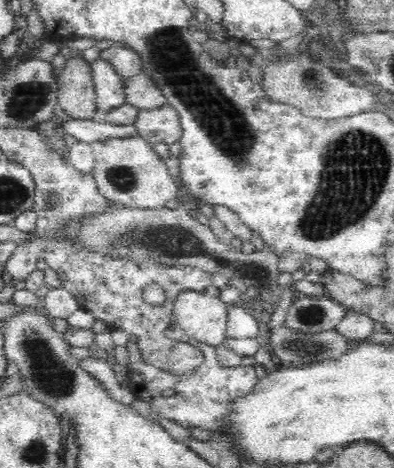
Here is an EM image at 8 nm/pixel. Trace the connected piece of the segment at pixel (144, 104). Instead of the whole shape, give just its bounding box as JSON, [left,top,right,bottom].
[125,71,167,110]

